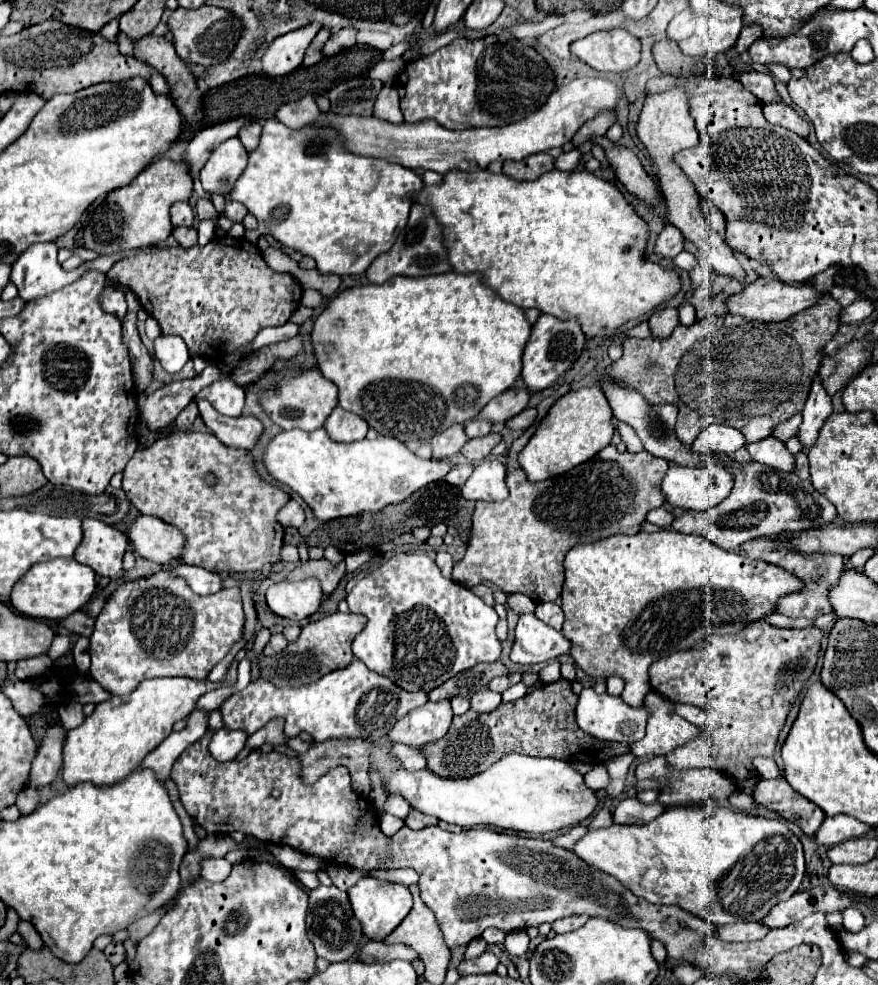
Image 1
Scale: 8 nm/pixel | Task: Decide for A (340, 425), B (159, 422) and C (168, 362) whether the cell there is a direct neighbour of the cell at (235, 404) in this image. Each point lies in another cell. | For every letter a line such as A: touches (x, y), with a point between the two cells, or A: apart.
A: apart
B: touches (204, 387)
C: apart

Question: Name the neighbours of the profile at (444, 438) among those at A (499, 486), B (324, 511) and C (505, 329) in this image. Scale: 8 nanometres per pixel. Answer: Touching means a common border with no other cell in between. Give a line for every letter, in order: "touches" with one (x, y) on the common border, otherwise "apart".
A: apart
B: touches (441, 459)
C: touches (444, 429)

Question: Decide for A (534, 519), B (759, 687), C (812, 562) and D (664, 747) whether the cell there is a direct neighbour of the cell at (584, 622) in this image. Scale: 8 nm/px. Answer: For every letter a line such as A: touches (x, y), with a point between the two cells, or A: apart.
A: touches (585, 544)
B: touches (694, 645)
C: touches (782, 568)
D: touches (645, 696)

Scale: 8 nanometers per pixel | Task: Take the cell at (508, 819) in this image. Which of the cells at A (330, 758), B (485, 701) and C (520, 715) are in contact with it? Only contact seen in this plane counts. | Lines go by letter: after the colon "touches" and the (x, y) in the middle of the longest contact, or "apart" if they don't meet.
A: touches (369, 754)
B: apart
C: touches (493, 764)

